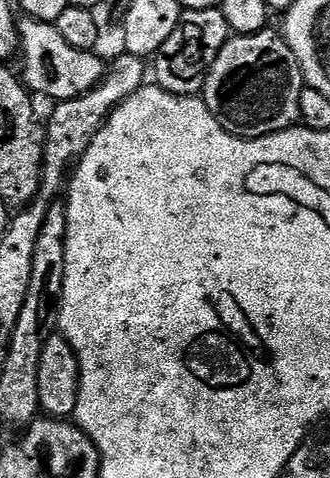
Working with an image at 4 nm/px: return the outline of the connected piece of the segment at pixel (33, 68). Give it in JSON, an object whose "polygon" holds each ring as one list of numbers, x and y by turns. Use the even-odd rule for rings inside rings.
{"polygon":[[24,18,18,26,20,32,20,48,19,57,24,57,24,74,22,73,22,81,33,95,45,94,46,97,52,98,53,103,65,102,71,98,82,96,86,92,90,92,96,86,99,86,106,77,106,62,99,58,99,53,91,50,79,50,70,44,66,44,66,40,62,40,62,32,58,32,56,25,50,22,39,22,33,18]]}

